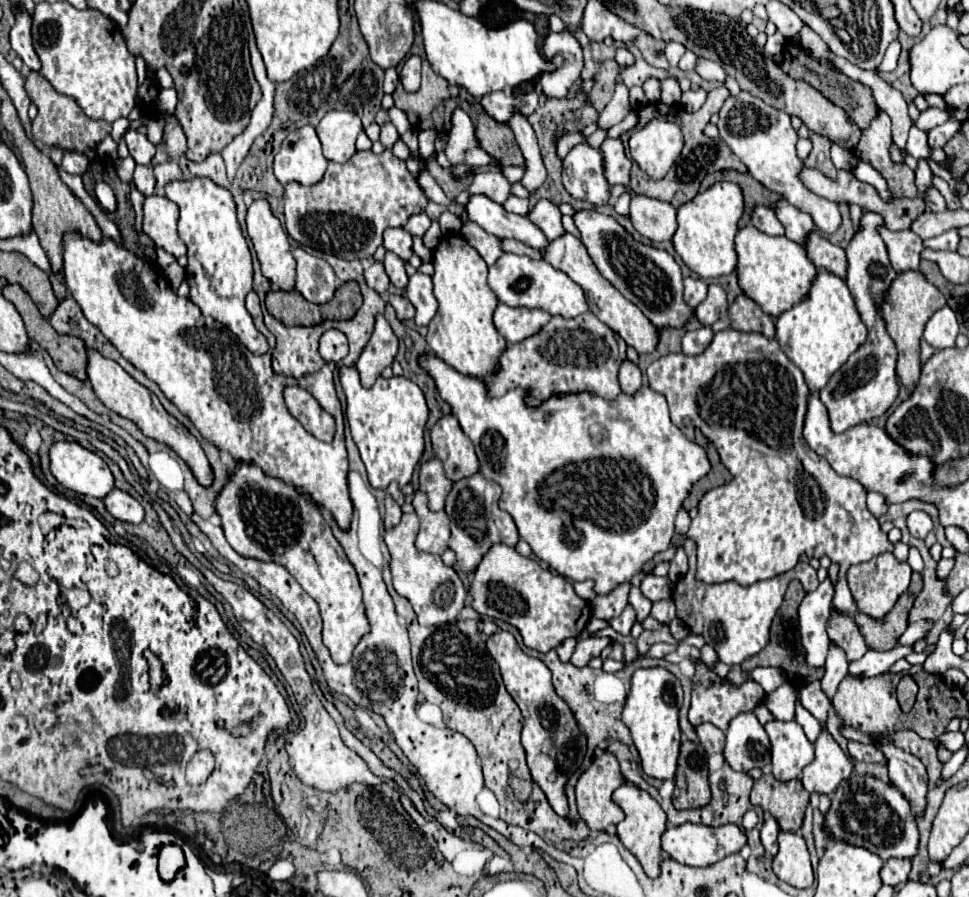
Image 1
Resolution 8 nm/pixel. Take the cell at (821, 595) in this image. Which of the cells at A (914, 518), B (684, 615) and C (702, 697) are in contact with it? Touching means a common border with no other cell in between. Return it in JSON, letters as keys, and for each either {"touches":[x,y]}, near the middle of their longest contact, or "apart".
{"A":"apart","B":{"touches":[813,590]},"C":"apart"}

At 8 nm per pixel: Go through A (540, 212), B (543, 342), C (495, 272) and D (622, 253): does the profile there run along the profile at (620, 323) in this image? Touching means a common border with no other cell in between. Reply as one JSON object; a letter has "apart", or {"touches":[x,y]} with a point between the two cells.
{"A":{"touches":[558,236]},"B":{"touches":[602,322]},"C":{"touches":[569,278]},"D":{"touches":[617,288]}}

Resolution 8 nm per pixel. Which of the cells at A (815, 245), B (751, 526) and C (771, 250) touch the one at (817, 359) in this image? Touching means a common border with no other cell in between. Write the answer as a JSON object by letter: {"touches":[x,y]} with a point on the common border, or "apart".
{"A":{"touches":[833,274]},"B":{"touches":[793,364]},"C":{"touches":[801,301]}}

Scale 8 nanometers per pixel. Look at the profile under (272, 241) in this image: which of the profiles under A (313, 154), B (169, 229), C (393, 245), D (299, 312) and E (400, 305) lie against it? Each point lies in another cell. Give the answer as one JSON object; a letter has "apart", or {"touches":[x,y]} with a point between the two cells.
{"A":"apart","B":"apart","C":"apart","D":{"touches":[282,290]},"E":"apart"}

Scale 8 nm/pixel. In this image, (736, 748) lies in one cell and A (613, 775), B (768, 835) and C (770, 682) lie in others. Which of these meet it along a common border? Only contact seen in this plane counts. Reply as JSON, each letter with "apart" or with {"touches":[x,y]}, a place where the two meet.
{"A":"apart","B":"apart","C":"apart"}

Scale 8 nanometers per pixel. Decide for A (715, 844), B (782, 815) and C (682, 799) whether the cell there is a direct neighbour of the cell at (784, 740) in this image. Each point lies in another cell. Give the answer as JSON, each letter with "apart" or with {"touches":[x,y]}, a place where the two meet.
{"A":"apart","B":{"touches":[781,780]},"C":"apart"}

